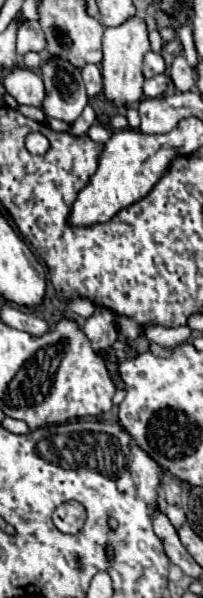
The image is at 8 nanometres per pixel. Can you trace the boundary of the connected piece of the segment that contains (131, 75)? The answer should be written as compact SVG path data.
M134 16L126 20L126 24L120 24L116 28L104 30L104 60L102 60L102 78L104 78L104 96L108 102L116 106L132 106L142 100L142 58L150 50L148 42L148 30L146 24Z

